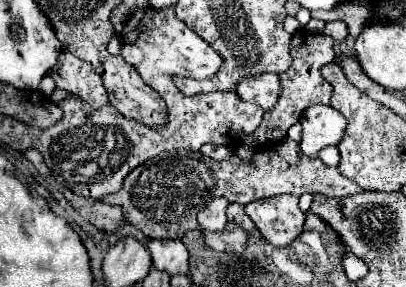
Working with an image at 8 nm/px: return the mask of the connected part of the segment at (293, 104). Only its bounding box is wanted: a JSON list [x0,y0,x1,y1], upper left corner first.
[242,29,334,147]

